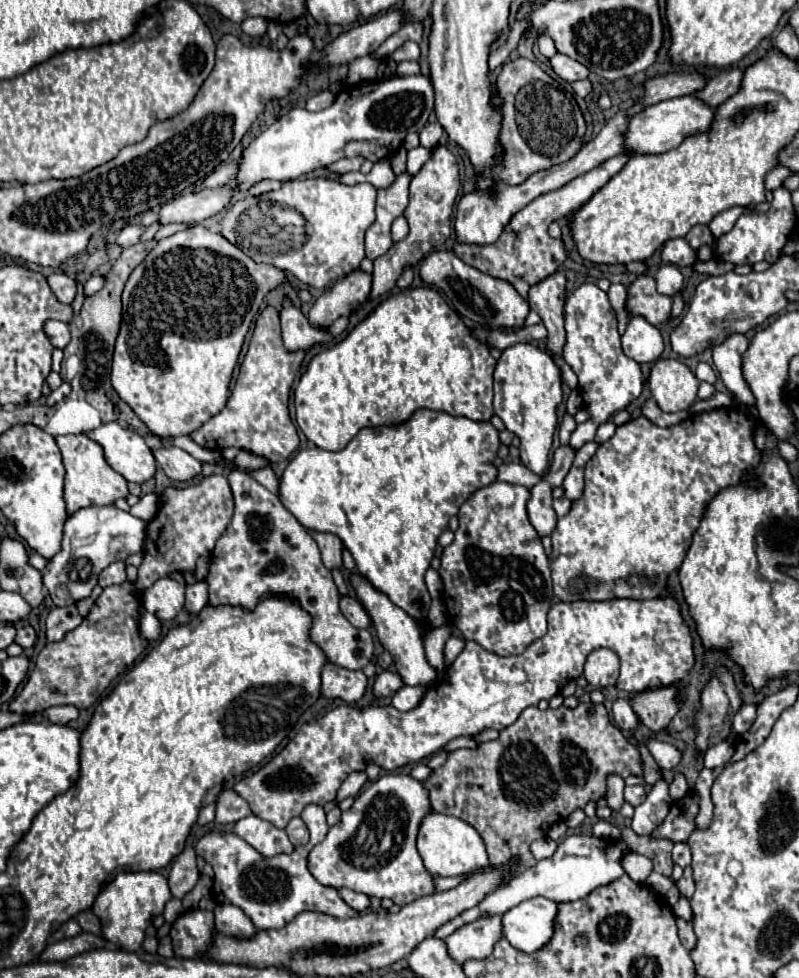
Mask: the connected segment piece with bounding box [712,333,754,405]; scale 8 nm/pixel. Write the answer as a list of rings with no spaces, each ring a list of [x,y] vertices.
[[[732,333],[724,343],[712,343],[712,355],[724,385],[736,395],[736,401],[754,405],[754,395],[742,377],[742,355],[746,347],[748,339],[742,333]]]

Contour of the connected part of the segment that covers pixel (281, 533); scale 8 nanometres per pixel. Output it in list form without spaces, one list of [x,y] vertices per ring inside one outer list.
[[[232,471],[228,475],[232,493],[234,493],[234,517],[230,525],[226,527],[224,535],[216,541],[214,553],[212,553],[212,563],[210,563],[210,573],[204,579],[208,585],[208,603],[210,607],[220,607],[220,605],[232,605],[240,607],[246,611],[252,611],[258,603],[260,597],[264,595],[284,595],[292,601],[298,601],[300,607],[312,617],[312,627],[310,627],[310,639],[316,643],[324,655],[346,669],[362,669],[374,655],[374,645],[372,637],[364,629],[356,629],[350,625],[350,621],[342,615],[340,611],[340,593],[334,585],[332,573],[326,571],[322,565],[320,549],[312,535],[296,521],[296,517],[280,503],[278,495],[268,491],[264,485],[260,485],[252,475],[242,473],[242,471]]]

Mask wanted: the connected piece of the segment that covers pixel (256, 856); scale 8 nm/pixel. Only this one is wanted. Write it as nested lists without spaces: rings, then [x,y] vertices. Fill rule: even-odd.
[[[308,805],[306,807],[306,825],[310,831],[310,841],[306,845],[294,847],[292,853],[280,853],[274,857],[260,855],[250,843],[240,839],[232,831],[212,831],[204,835],[196,843],[196,855],[204,857],[214,867],[214,899],[218,903],[230,903],[240,907],[256,929],[278,929],[290,923],[294,915],[302,911],[320,911],[332,917],[354,917],[358,915],[352,907],[344,903],[344,899],[338,895],[334,887],[322,887],[312,873],[306,867],[306,857],[310,849],[320,843],[326,837],[328,823],[326,823],[326,811],[322,805]]]

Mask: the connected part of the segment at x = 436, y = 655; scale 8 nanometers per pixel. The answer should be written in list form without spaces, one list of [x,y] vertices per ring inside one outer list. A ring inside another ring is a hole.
[[[444,623],[442,627],[438,629],[432,629],[428,633],[428,639],[426,639],[426,661],[432,665],[432,667],[442,667],[444,665],[444,657],[442,657],[442,647],[444,647],[444,641],[452,635],[452,625],[450,623]]]

